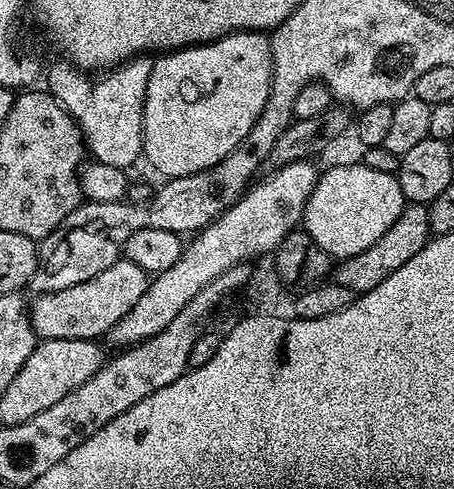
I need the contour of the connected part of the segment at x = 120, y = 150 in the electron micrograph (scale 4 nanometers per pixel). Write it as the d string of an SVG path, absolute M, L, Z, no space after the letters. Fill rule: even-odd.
M149 56L131 58L96 76L90 76L68 61L65 62L55 63L50 70L48 67L49 93L77 121L85 135L88 153L96 161L128 171L129 166L136 164L137 158L139 162L145 149L143 108L147 80L153 71L154 59Z

